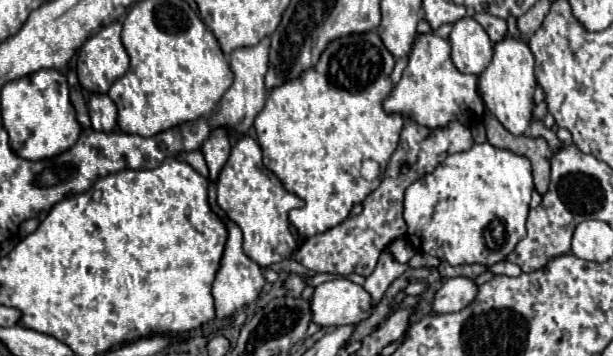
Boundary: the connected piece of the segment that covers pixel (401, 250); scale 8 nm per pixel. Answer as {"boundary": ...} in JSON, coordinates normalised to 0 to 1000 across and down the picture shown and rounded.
{"boundary":[[[659,671],[636,683],[633,705],[636,705],[636,711],[643,716],[643,728],[646,728],[646,733],[653,733],[653,739],[666,739],[666,733],[675,722],[675,699],[672,699],[672,694],[669,694],[669,683],[666,683],[666,677],[659,677]]]}

